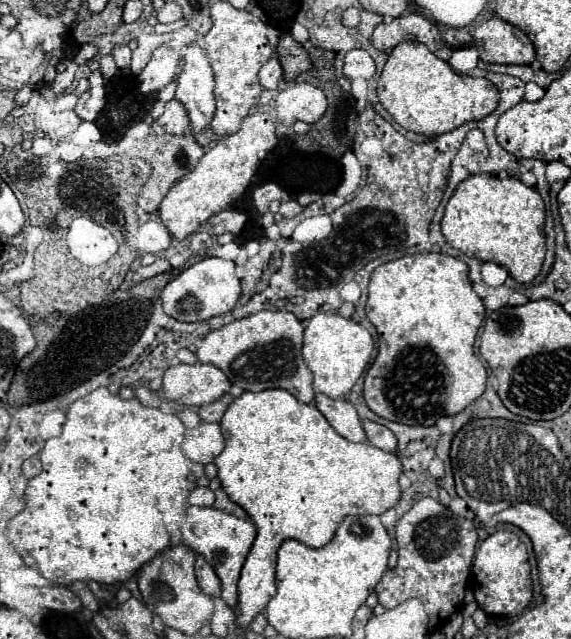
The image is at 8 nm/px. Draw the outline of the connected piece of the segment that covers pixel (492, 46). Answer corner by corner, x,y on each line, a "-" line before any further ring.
493,17
473,31
475,47
483,63
531,65
535,61
535,47
531,39
511,23

